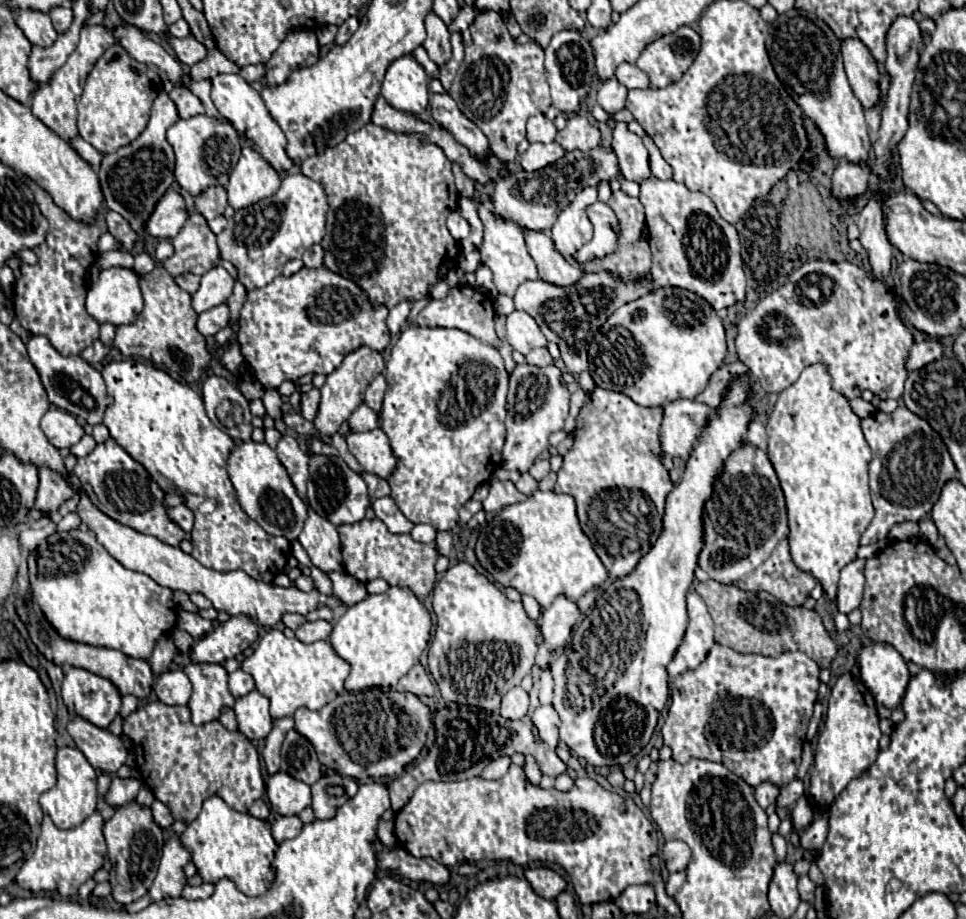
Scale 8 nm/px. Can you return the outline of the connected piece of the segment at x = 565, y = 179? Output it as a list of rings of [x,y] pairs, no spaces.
[[[595,148],[589,152],[573,150],[537,172],[511,172],[505,180],[495,184],[491,200],[497,216],[505,216],[507,220],[529,230],[551,232],[559,212],[569,204],[569,188],[581,188],[583,182],[613,180],[617,170],[617,156],[611,148]]]

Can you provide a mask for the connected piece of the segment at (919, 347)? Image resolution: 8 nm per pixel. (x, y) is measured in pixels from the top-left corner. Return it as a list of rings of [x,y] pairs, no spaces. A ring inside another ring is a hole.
[[[927,340],[927,342],[921,342],[921,344],[913,344],[909,348],[909,356],[907,356],[905,368],[907,368],[907,372],[921,370],[927,364],[939,360],[941,354],[943,354],[943,346],[941,346],[939,340]]]

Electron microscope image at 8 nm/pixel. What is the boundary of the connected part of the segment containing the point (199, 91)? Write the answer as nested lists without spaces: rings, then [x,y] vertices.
[[[209,79],[199,82],[191,80],[191,84],[189,84],[189,89],[201,100],[205,107],[205,113],[208,116],[223,118],[222,116],[220,116],[219,112],[215,108],[213,101],[210,97],[211,81]]]

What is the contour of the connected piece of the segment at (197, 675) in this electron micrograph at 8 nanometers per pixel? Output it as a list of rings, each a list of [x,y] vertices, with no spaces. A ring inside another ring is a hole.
[[[187,664],[185,674],[189,676],[193,684],[193,696],[189,700],[191,718],[195,724],[205,724],[209,720],[217,720],[217,712],[221,712],[223,706],[233,706],[233,694],[227,688],[227,670],[219,664]]]

